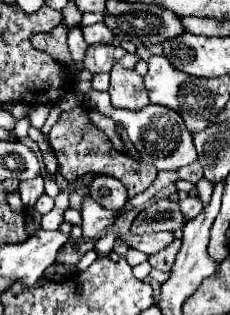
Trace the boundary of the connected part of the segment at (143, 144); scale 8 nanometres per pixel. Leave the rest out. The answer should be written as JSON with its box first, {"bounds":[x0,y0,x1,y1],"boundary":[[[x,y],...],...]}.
{"bounds":[85,91,197,171],"boundary":[[[91,91],[85,97],[85,103],[95,109],[101,111],[103,115],[111,117],[117,123],[123,123],[127,129],[127,137],[133,143],[135,151],[139,151],[141,159],[145,163],[151,163],[157,167],[157,171],[169,171],[169,169],[181,169],[189,163],[193,163],[197,159],[195,153],[195,145],[193,145],[193,135],[189,133],[189,129],[185,127],[181,115],[177,115],[177,111],[163,107],[163,105],[145,105],[139,111],[129,111],[129,109],[115,109],[111,105],[109,93],[101,93],[101,91]]]}

